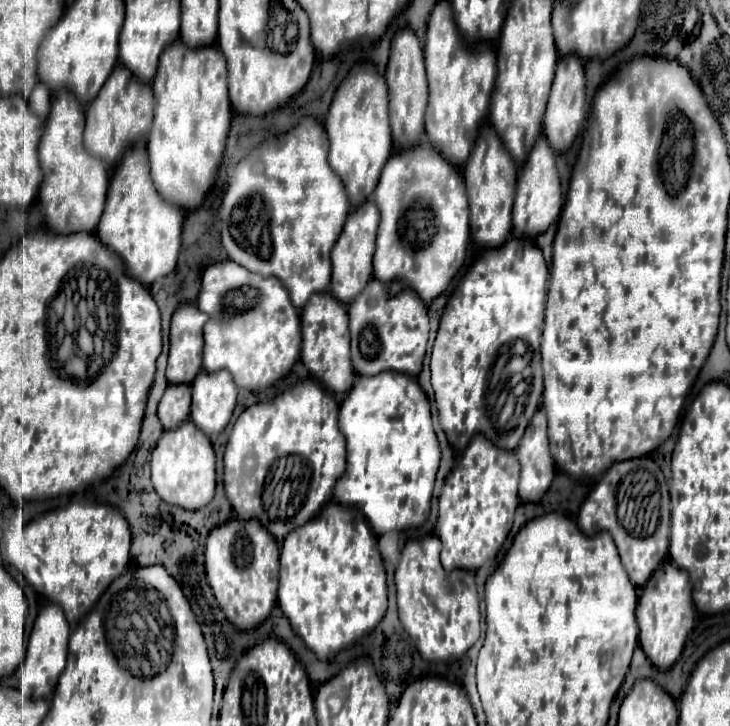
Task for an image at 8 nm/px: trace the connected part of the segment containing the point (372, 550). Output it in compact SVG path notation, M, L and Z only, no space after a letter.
M327 503L317 517L287 533L285 551L281 547L279 607L291 621L295 633L305 641L311 651L317 653L319 659L329 659L333 653L349 647L377 627L387 609L385 569L381 553L377 549L377 537L355 507Z

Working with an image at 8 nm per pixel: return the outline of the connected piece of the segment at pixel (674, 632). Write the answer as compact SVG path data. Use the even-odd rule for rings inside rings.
M663 561L641 589L635 617L639 625L639 645L645 655L659 669L671 667L681 655L687 635L693 629L695 611L691 601L691 579L687 577L687 573L683 573L683 569L679 569L675 563Z

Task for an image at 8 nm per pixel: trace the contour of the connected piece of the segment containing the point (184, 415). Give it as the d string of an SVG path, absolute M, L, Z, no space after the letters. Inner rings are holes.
M169 385L159 401L157 413L165 429L177 427L181 421L189 419L191 407L191 385Z

